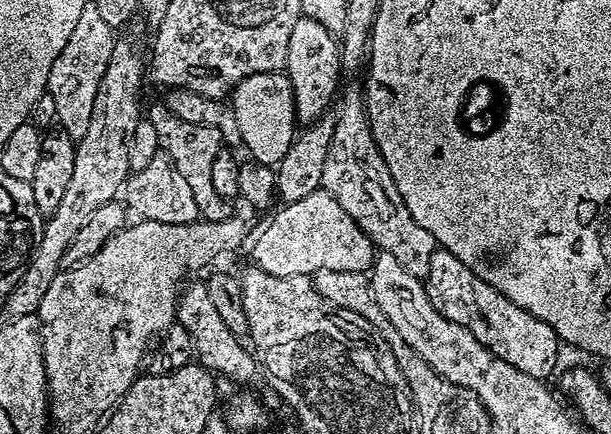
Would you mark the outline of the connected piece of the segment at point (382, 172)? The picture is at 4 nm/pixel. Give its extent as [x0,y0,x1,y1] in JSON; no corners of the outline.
[321,84,439,280]

